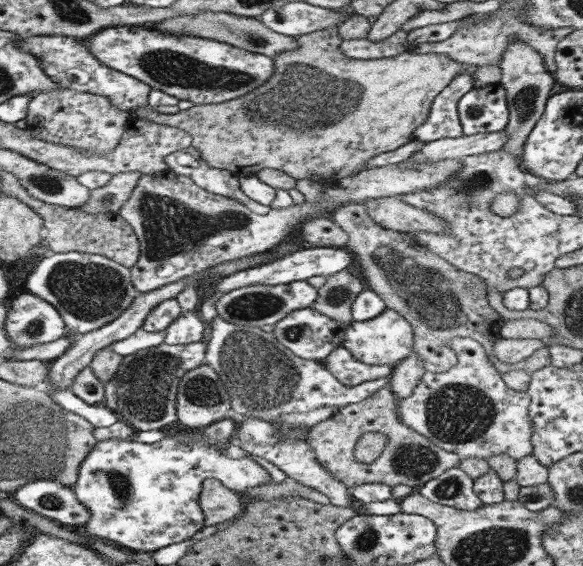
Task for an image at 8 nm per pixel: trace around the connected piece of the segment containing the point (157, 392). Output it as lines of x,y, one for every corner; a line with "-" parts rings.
209,341
187,343
186,345
160,345
138,350
123,356
123,362
116,375
105,385
102,405
132,427
136,433
161,430
170,423
176,423
176,394
180,380
185,373
205,363

